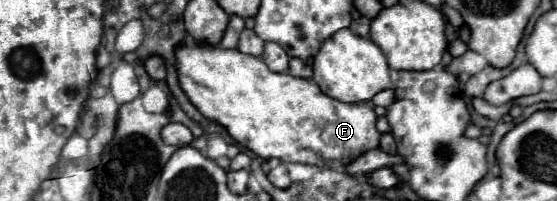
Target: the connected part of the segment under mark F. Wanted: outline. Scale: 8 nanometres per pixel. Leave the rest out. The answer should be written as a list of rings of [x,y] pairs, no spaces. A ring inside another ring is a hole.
[[[180,44],[174,50],[178,82],[188,96],[188,100],[200,110],[204,118],[220,124],[226,132],[240,142],[244,148],[252,150],[256,156],[268,160],[278,158],[282,162],[300,162],[320,168],[336,168],[350,164],[360,154],[378,148],[380,134],[376,130],[376,114],[366,104],[344,104],[340,100],[328,98],[312,80],[294,78],[288,72],[272,72],[264,66],[262,58],[242,54],[236,48],[218,48],[210,44]]]

